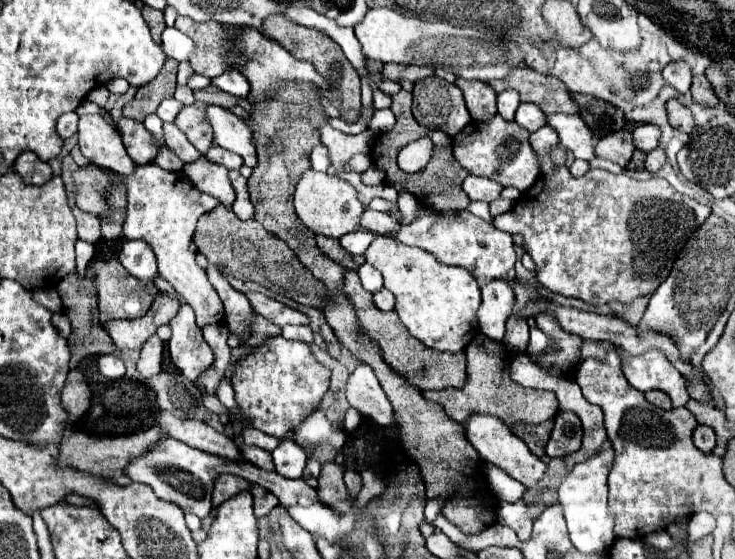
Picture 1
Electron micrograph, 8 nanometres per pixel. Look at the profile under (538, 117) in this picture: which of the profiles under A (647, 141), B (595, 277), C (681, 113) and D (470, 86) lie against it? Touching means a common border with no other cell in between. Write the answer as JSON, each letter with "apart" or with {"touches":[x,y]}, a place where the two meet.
{"A":"apart","B":{"touches":[539,128]},"C":"apart","D":"apart"}

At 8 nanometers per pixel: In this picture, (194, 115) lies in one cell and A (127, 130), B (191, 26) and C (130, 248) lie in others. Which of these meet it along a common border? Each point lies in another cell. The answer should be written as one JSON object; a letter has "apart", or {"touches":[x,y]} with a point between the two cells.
{"A":"apart","B":"apart","C":"apart"}

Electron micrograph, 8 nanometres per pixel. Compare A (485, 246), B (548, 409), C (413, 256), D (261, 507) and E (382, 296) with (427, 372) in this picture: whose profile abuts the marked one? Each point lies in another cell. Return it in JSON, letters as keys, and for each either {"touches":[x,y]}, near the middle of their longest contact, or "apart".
{"A":"apart","B":{"touches":[453,387]},"C":{"touches":[419,339]},"D":"apart","E":{"touches":[379,308]}}

